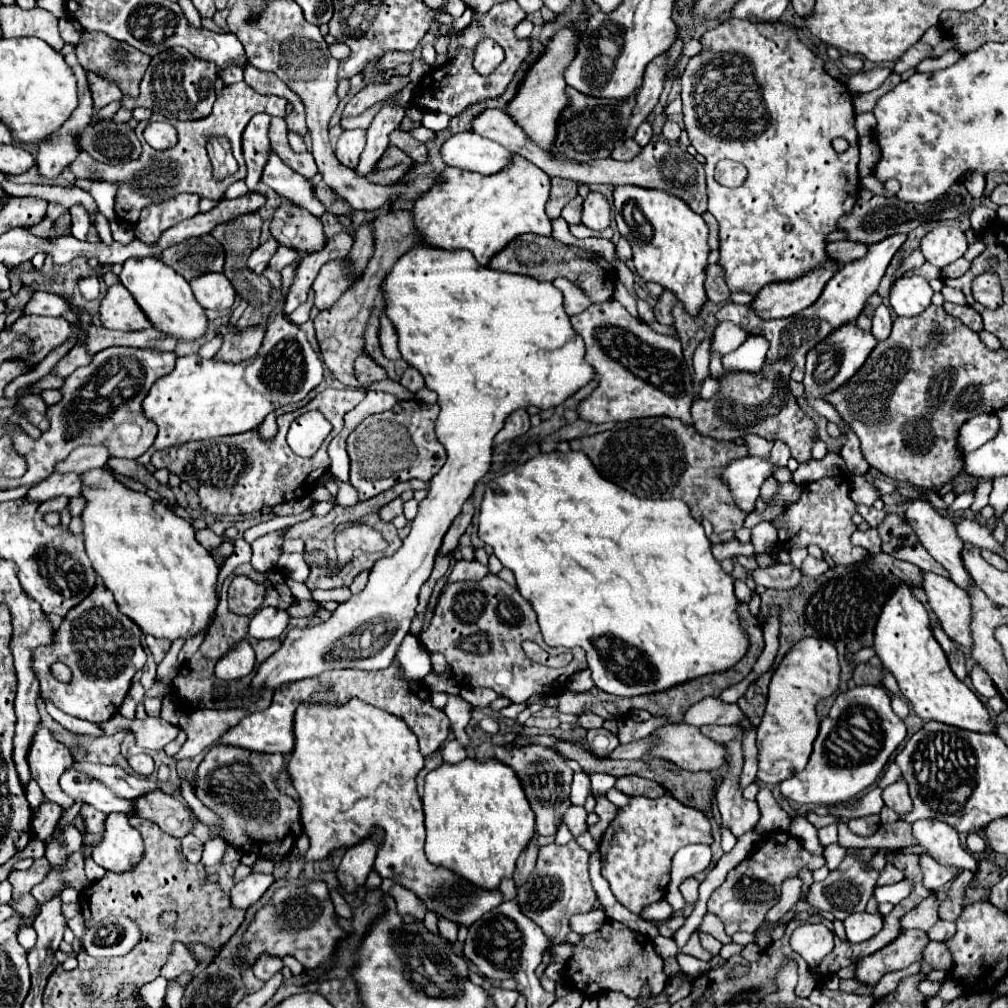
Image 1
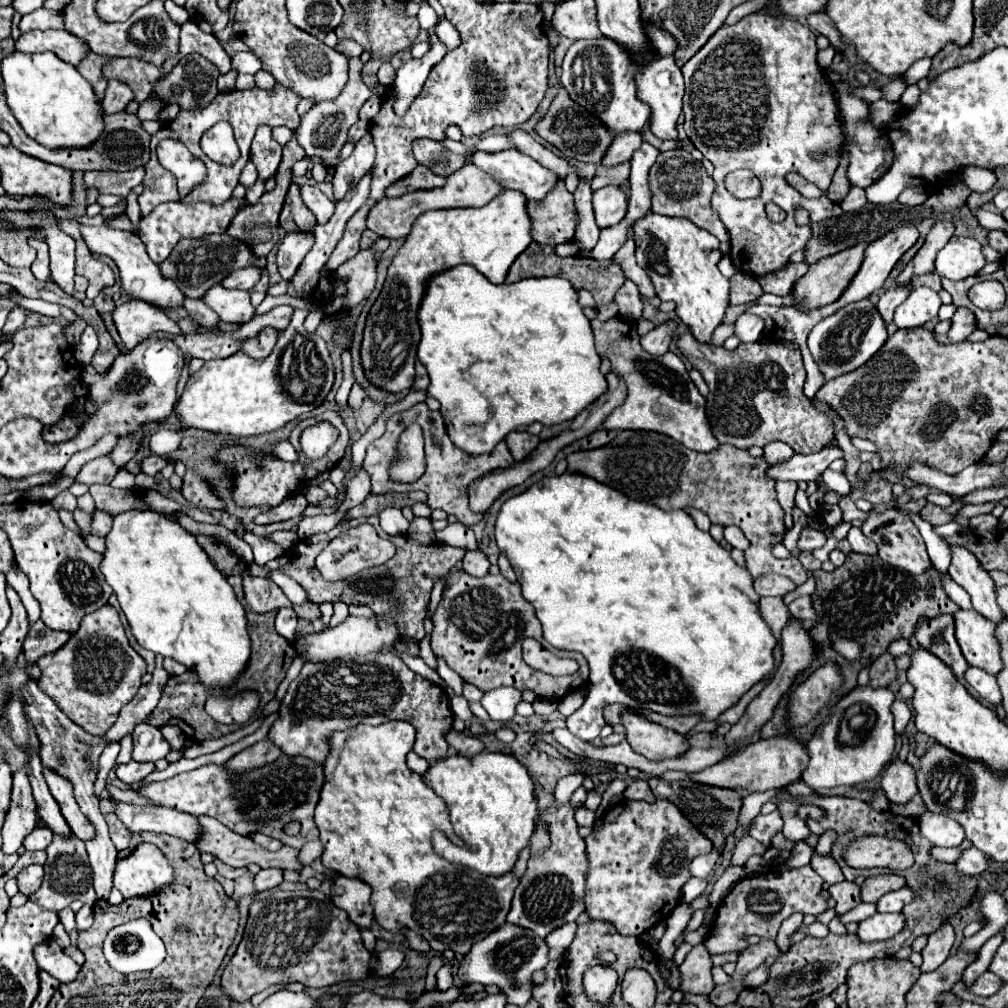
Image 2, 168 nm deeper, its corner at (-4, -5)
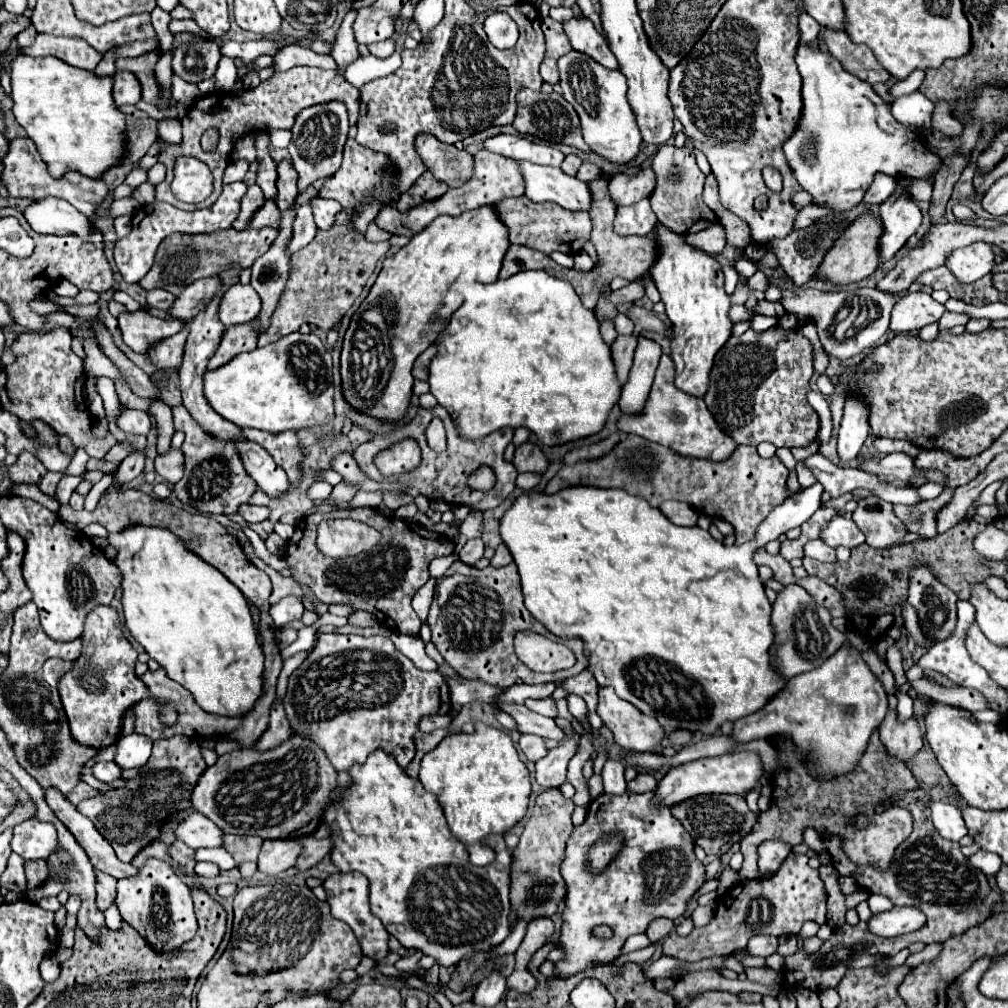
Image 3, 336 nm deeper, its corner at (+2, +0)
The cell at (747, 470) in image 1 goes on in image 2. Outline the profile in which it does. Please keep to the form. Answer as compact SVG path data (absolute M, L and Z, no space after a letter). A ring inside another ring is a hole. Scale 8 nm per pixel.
M824 446L820 452L816 454L808 454L808 456L798 456L794 454L792 458L772 464L766 470L766 476L774 482L778 480L794 480L794 482L810 482L816 480L834 458L840 458L842 450L838 446Z

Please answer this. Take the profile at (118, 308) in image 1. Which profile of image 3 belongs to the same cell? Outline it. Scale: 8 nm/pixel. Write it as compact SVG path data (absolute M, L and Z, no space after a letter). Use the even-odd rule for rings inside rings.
M148 311L122 313L118 317L118 323L124 335L124 343L136 353L148 353L152 345L156 345L166 337L176 335L186 325L184 321L178 321L178 319L152 317Z

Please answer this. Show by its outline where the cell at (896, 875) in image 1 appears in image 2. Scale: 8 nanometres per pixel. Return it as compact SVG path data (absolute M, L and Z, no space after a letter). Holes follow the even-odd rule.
M878 874L872 878L866 878L862 884L862 900L864 902L878 902L886 892L898 890L906 884L904 876L898 874Z

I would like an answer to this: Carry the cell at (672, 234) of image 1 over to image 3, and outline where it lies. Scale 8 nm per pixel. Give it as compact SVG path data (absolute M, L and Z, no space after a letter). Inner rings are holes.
M656 227L658 235L658 261L650 269L666 315L670 319L670 357L674 361L674 385L694 397L704 397L710 383L710 369L720 347L732 335L732 321L728 317L730 297L724 291L724 273L718 261L714 261L702 249L690 247L682 235Z

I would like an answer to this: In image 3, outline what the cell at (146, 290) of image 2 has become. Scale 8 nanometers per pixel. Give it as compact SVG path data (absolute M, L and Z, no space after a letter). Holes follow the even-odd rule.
M56 197L32 201L24 209L24 217L36 233L44 235L86 235L86 231L92 227L88 217L84 217L64 199Z

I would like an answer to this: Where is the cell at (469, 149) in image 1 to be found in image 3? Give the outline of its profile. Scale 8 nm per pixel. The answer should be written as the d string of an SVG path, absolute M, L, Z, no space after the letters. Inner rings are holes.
M518 161L526 179L526 195L532 201L554 201L568 211L590 211L590 185L566 175L558 167Z

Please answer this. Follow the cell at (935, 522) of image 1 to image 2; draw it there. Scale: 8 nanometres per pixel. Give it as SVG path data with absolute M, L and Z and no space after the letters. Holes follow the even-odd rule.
M952 544L950 552L952 564L948 572L970 594L974 610L992 622L1000 622L1002 618L1006 618L996 604L996 584L990 578L990 574L982 568L982 564L976 560L976 556L966 548Z

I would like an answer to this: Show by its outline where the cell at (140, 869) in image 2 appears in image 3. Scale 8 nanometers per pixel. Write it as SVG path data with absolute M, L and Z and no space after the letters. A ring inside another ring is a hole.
M150 859L148 865L144 865L134 879L118 881L116 905L126 923L134 927L156 951L176 951L180 945L190 941L198 931L190 889L160 859ZM158 915L160 915L160 927L156 927L154 921Z

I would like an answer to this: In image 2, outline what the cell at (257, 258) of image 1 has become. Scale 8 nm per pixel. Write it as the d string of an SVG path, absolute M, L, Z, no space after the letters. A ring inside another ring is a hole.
M246 266L246 268L232 272L232 276L224 278L222 286L238 288L238 290L252 290L256 286L256 282L260 280L260 274L262 274L260 266Z

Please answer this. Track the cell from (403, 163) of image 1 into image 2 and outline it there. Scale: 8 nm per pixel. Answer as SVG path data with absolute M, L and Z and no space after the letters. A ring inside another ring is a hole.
M416 166L408 176L396 180L394 184L390 184L386 194L388 196L400 196L400 192L412 192L416 188L438 188L440 184L444 184L442 176L432 174L430 168Z

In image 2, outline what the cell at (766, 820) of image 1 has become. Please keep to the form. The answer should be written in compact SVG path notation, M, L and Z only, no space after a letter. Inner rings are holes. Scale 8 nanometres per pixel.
M784 802L784 828L782 828L782 834L792 840L792 842L798 842L798 840L806 840L810 830L806 826L804 820L800 820L794 812L796 812L796 804L792 802Z

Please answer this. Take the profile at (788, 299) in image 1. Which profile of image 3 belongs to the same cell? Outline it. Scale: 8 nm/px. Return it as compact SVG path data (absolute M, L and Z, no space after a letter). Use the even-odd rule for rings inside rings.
M864 211L844 233L842 237L834 243L834 247L826 253L822 265L818 267L818 273L816 277L824 277L832 283L854 283L854 281L862 281L866 279L868 275L872 275L880 265L882 265L882 259L880 259L880 237L882 237L882 219L880 215L876 215L874 211Z

